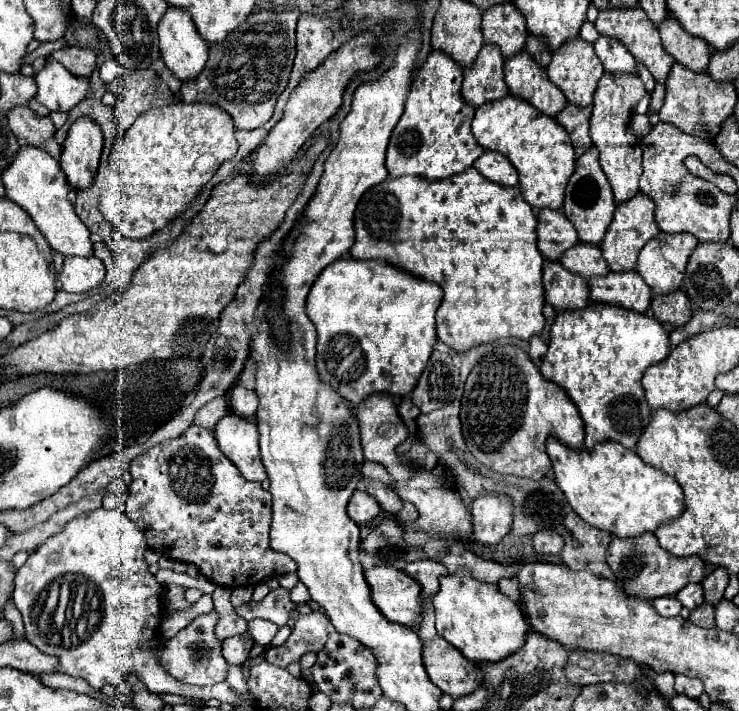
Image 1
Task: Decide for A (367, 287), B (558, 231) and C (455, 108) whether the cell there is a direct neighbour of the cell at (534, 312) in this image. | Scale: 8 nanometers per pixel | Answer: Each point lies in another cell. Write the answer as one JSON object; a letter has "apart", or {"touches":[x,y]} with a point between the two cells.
{"A":{"touches":[413,275]},"B":{"touches":[536,236]},"C":{"touches":[430,179]}}

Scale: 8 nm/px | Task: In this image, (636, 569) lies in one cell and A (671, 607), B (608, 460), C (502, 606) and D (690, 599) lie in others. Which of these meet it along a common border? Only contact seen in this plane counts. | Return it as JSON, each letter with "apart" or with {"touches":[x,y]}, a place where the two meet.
{"A":{"touches":[662,596]},"B":{"touches":[632,537]},"C":"apart","D":{"touches":[686,585]}}

